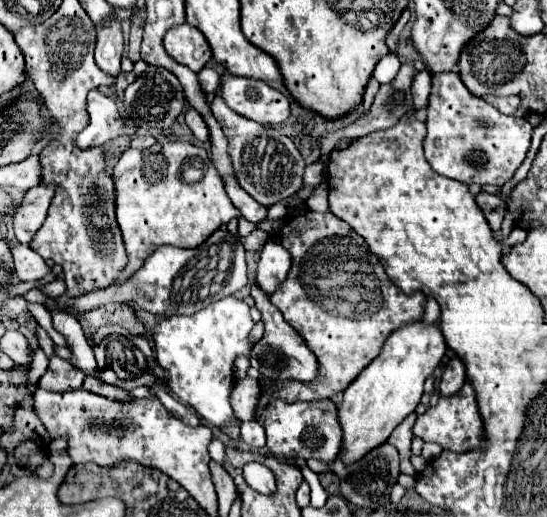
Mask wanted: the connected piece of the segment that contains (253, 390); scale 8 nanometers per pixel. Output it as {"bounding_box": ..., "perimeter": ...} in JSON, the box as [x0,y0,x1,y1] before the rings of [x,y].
{"bounding_box":[230,377,262,421],"perimeter":[[[252,377],[236,379],[234,391],[230,395],[234,415],[236,417],[246,417],[246,421],[254,419],[254,411],[256,411],[256,403],[258,403],[260,393],[262,393],[262,389],[260,389],[258,379],[252,379]]]}

